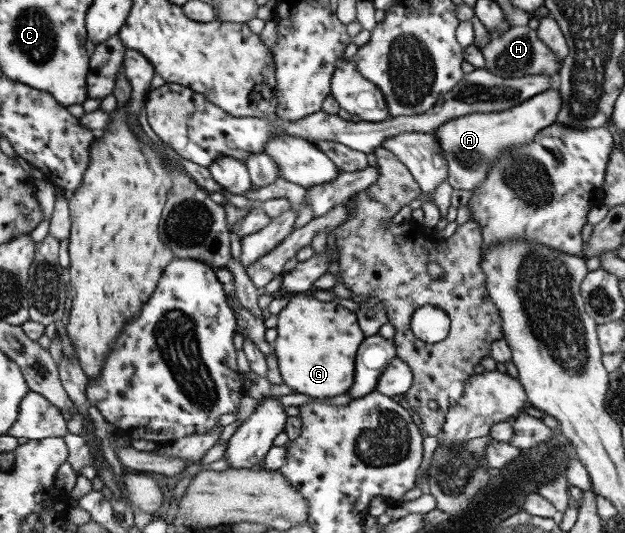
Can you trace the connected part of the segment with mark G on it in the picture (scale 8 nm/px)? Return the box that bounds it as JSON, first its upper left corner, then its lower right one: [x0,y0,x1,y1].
[272,292,366,399]

